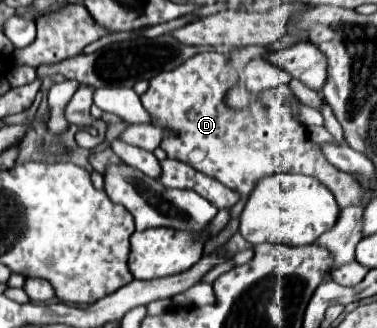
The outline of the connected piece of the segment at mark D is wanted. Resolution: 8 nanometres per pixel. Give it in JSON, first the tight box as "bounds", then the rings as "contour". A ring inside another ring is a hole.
{"bounds":[141,44,361,208],"contour":[[[239,44],[239,46],[201,46],[199,48],[205,48],[205,50],[199,52],[201,54],[195,54],[197,56],[189,58],[185,64],[177,66],[175,70],[161,72],[155,78],[151,78],[149,90],[141,96],[143,108],[153,118],[153,124],[167,130],[167,136],[161,142],[161,148],[167,152],[167,158],[175,158],[175,160],[181,160],[181,162],[193,166],[195,170],[219,180],[223,186],[239,192],[241,196],[247,196],[259,178],[277,174],[277,172],[289,172],[289,174],[305,174],[305,176],[313,176],[313,178],[321,180],[321,184],[333,192],[333,196],[337,198],[337,204],[341,208],[357,204],[361,200],[361,188],[355,182],[355,178],[337,170],[325,158],[325,154],[321,154],[321,146],[309,138],[307,126],[295,118],[295,106],[301,102],[293,96],[289,86],[269,88],[263,92],[253,92],[247,88],[249,93],[255,93],[251,106],[247,106],[247,108],[235,110],[225,104],[225,96],[233,86],[237,86],[239,76],[245,83],[243,70],[235,69],[231,64],[231,56],[247,46]],[[219,48],[231,48],[231,52],[223,54],[223,52],[219,52]]]}

